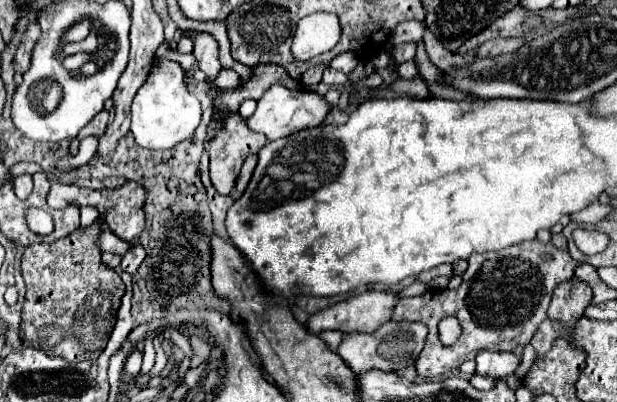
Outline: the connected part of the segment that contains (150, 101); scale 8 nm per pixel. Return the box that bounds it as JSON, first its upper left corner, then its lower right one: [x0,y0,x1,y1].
[131,58,201,150]

